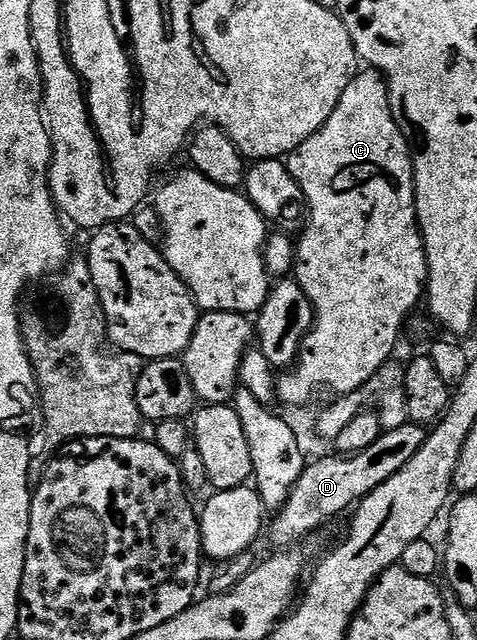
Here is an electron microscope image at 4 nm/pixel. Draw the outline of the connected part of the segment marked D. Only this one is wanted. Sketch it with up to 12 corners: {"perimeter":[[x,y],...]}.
{"perimeter":[[409,421],[309,462],[275,512],[280,549],[378,489],[418,449]]}

